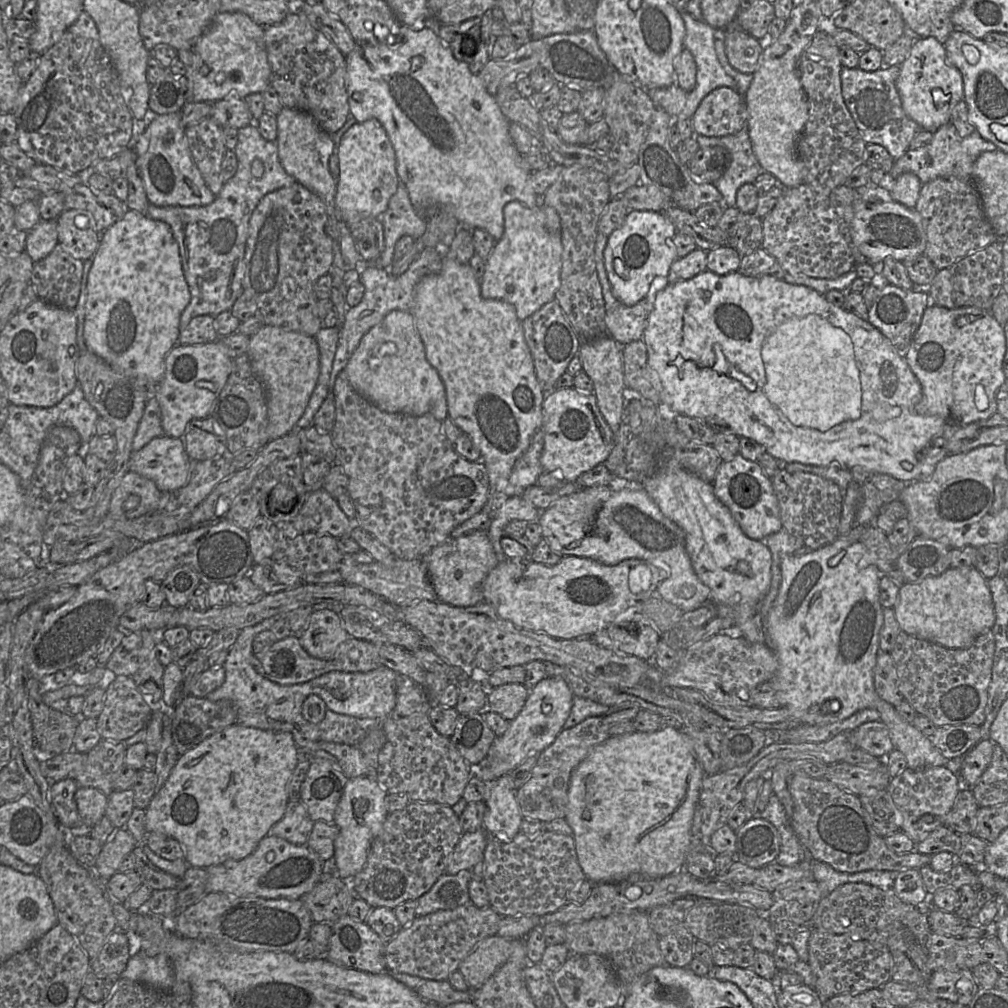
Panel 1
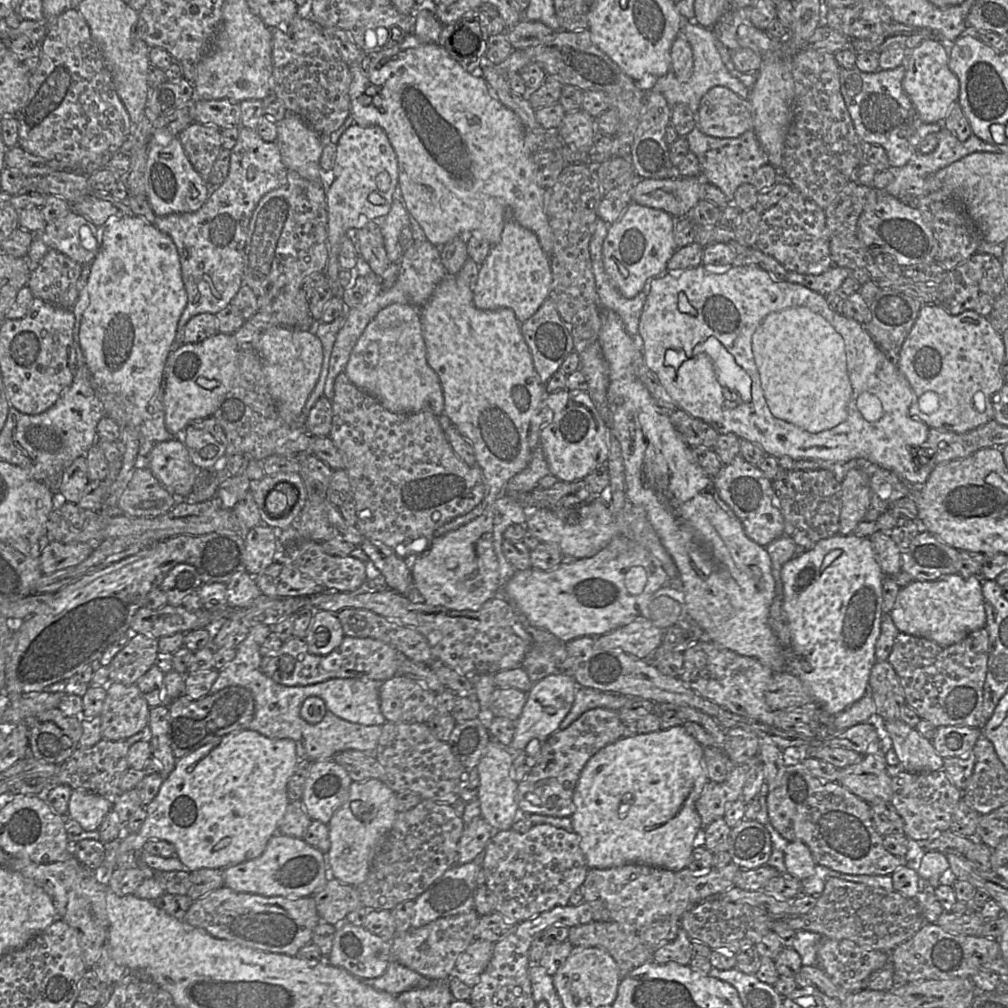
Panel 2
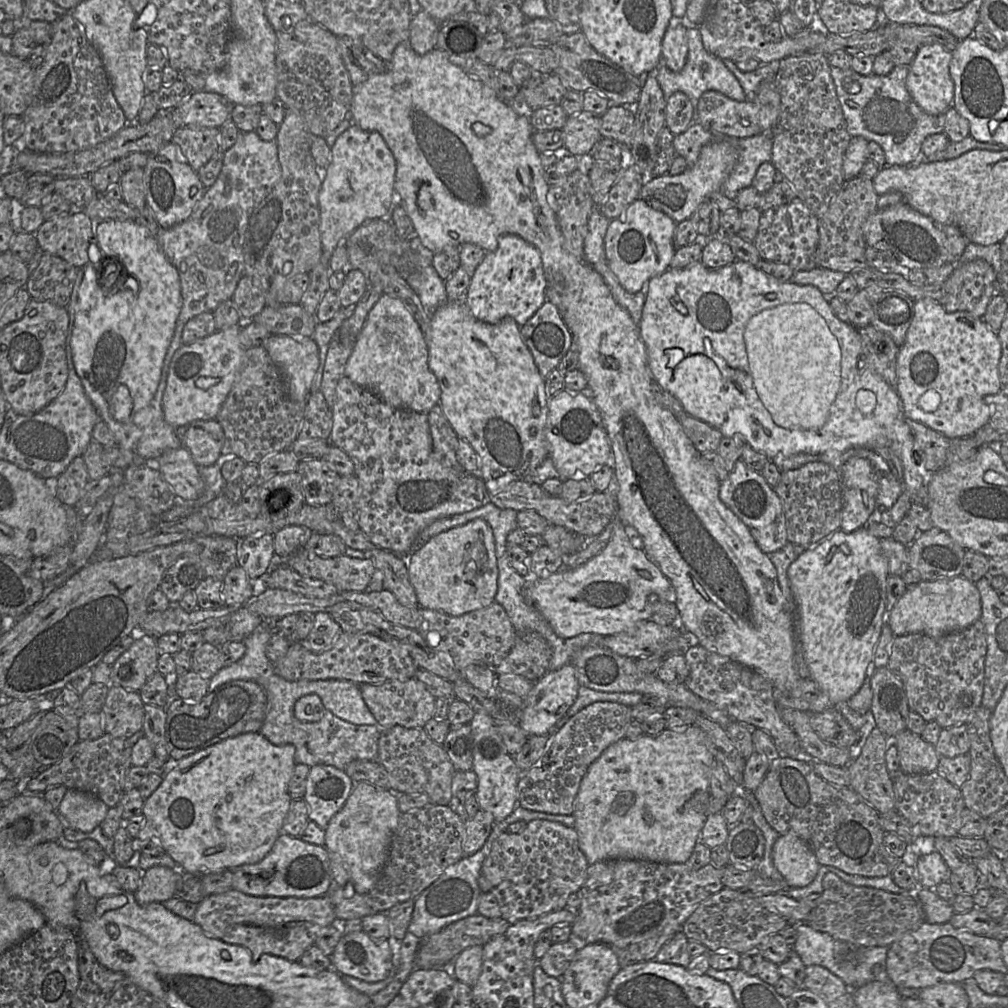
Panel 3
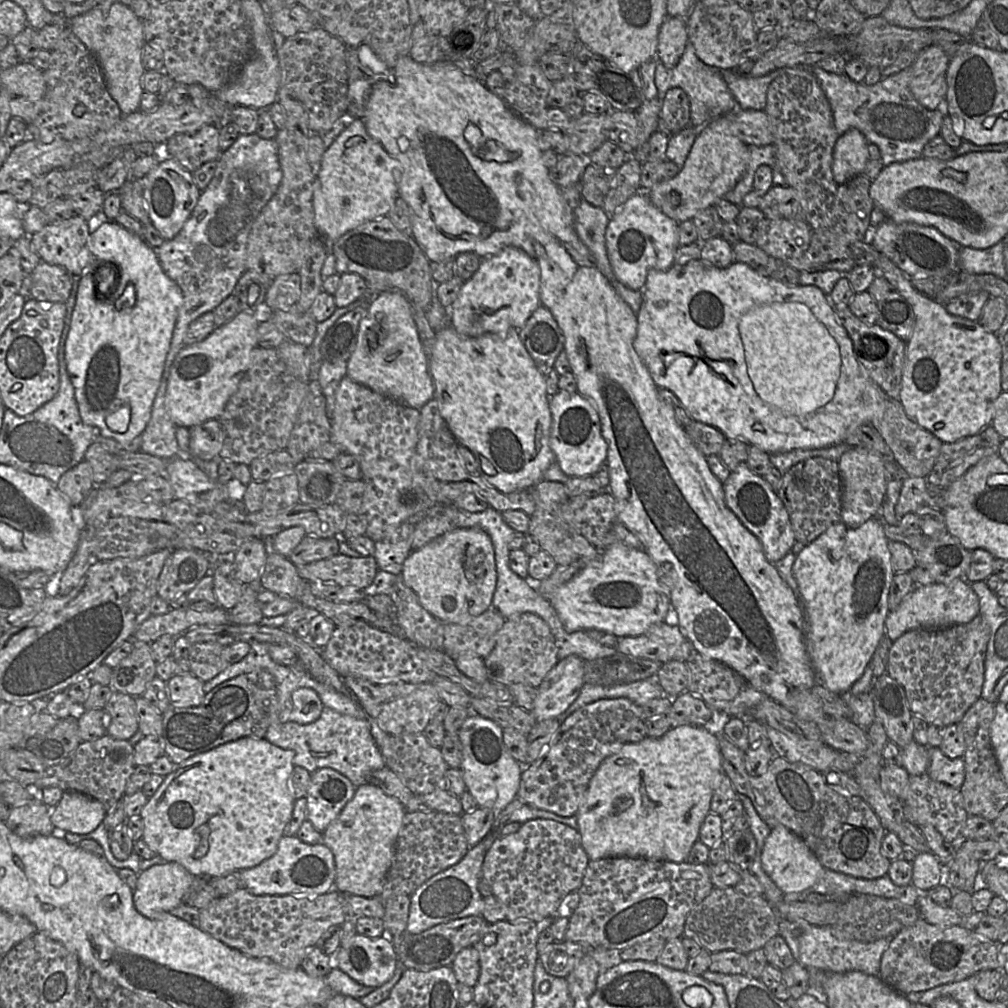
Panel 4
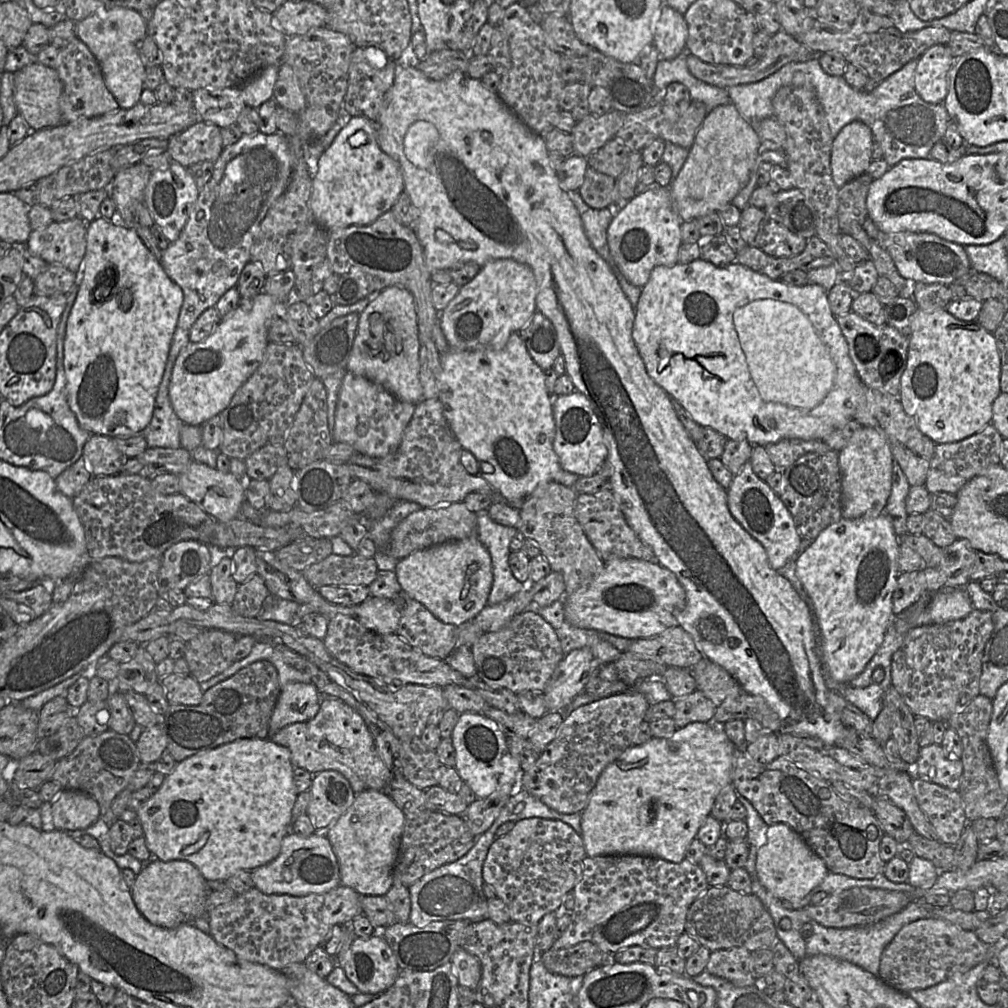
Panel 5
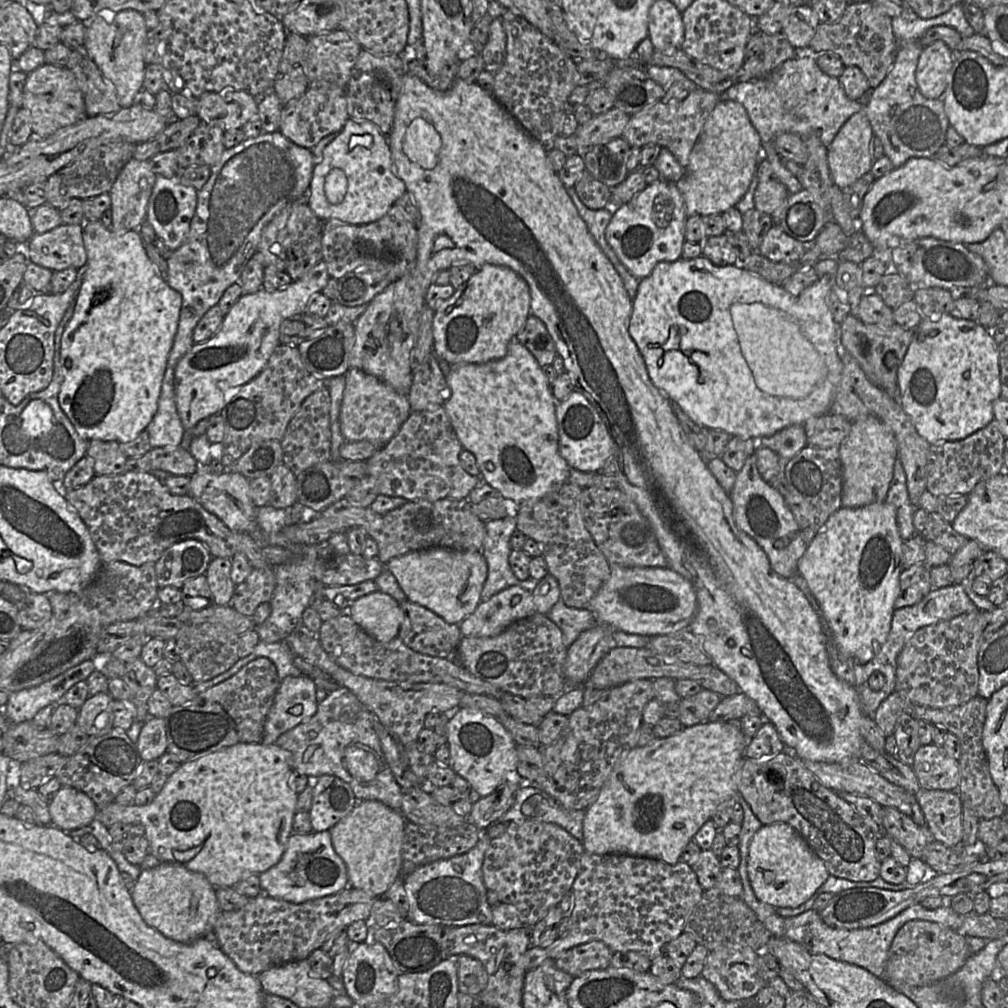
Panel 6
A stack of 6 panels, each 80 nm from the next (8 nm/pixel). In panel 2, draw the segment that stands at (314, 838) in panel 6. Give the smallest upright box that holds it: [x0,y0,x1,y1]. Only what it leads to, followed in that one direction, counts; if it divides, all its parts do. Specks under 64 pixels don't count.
[223,833,327,897]

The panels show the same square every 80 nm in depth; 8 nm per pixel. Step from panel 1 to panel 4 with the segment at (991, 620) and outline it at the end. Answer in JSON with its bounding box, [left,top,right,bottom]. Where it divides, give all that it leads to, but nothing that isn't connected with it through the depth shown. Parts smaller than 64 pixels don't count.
[885,578,979,642]

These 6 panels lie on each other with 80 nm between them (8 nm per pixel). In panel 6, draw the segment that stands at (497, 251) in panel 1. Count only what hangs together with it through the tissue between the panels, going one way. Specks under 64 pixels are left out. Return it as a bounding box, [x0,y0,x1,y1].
[433,264,531,365]

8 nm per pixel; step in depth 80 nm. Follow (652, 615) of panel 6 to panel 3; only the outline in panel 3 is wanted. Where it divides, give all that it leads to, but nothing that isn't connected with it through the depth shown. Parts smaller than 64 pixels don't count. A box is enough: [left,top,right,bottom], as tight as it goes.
[528,515,670,638]

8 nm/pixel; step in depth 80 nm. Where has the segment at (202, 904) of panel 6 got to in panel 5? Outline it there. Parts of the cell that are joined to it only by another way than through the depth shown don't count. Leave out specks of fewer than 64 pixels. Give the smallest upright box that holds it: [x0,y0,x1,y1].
[131,859,208,929]

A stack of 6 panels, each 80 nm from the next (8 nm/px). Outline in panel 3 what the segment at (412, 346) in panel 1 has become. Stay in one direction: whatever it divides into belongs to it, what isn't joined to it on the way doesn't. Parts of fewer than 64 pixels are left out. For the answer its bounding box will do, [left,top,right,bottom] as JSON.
[345,294,441,414]

